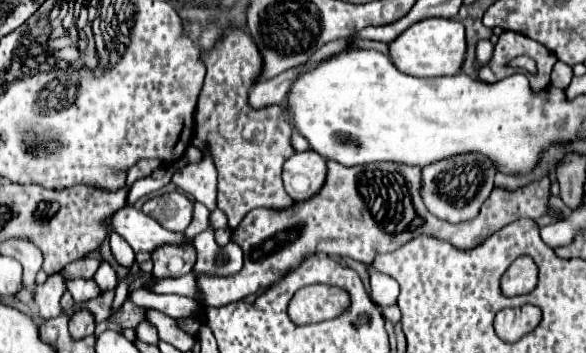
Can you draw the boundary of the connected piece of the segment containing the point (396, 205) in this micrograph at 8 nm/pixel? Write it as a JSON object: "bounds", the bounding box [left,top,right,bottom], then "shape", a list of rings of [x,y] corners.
{"bounds":[197,161,551,307],"shape":[[[327,161],[327,181],[315,197],[297,201],[287,209],[253,209],[239,223],[239,229],[231,231],[231,241],[239,243],[243,249],[245,265],[239,273],[229,277],[215,277],[207,273],[197,275],[201,305],[223,307],[263,291],[311,253],[341,255],[361,263],[371,263],[379,253],[395,251],[423,233],[449,241],[459,249],[471,249],[517,219],[536,220],[549,213],[551,181],[547,175],[517,191],[495,187],[489,199],[483,203],[479,217],[457,225],[441,221],[427,211],[419,195],[419,181],[421,169],[413,165],[385,161],[343,167],[337,161]]]}

